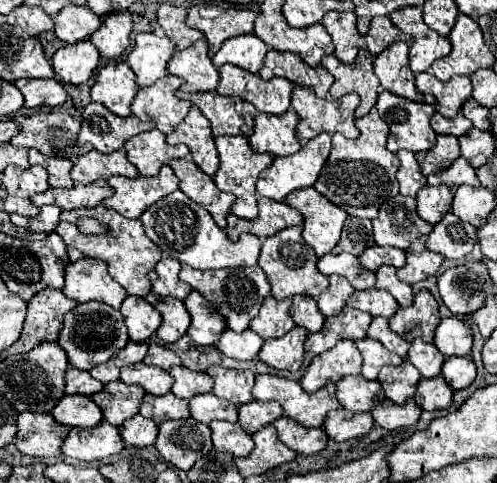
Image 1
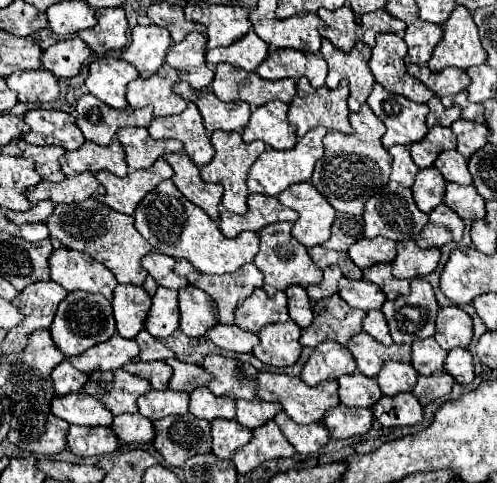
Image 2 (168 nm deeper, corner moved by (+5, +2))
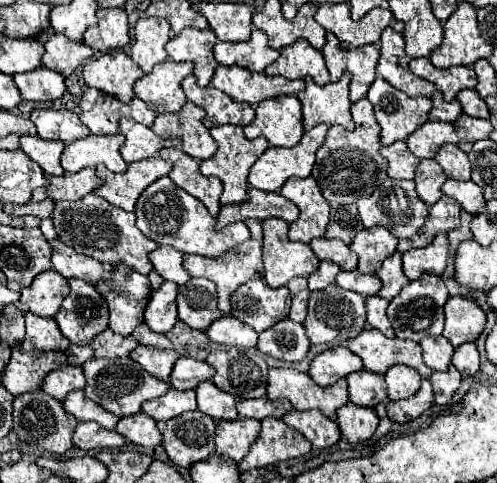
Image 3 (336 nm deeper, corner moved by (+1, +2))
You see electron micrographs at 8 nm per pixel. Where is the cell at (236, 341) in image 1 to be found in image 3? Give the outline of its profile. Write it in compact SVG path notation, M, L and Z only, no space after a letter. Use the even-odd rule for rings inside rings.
M223 316L213 326L209 326L207 336L211 342L221 346L235 346L235 348L251 348L257 344L257 332L251 326L235 320L233 316Z

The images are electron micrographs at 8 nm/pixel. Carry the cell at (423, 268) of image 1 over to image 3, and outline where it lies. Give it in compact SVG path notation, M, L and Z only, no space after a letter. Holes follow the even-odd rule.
M437 234L431 246L425 248L411 248L401 254L403 258L403 272L415 280L423 274L441 274L447 266L447 250L449 242L445 234Z

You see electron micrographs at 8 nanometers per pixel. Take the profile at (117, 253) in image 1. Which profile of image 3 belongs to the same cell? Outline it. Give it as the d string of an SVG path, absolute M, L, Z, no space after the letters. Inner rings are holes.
M87 194L77 202L57 202L53 210L53 226L59 234L59 240L67 246L71 246L75 252L91 256L107 266L123 264L131 270L137 270L139 274L149 274L153 270L149 262L149 252L157 248L157 244L141 234L141 230L135 226L135 212L125 212L117 206L111 206L105 198L99 198L95 194Z

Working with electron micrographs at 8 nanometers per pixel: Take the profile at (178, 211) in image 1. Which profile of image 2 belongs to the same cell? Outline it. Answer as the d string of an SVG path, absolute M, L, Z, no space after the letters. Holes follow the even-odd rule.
M171 180L155 186L135 210L135 228L137 232L161 254L173 258L189 260L199 272L205 274L227 274L235 272L247 262L253 262L259 250L259 236L255 232L241 232L233 240L225 240L219 226L191 200L187 200Z

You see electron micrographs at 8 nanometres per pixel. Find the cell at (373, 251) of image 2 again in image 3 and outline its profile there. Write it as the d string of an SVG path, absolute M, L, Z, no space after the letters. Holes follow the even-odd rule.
M385 228L361 230L349 248L359 256L359 272L373 274L377 266L397 250L397 238Z

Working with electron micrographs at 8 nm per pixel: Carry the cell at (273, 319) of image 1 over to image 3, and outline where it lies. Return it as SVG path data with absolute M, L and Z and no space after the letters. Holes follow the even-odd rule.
M257 278L257 280L249 280L245 282L243 286L239 286L235 292L233 292L233 298L231 298L231 316L241 320L243 324L251 326L255 332L263 332L267 328L271 328L273 324L281 322L287 318L289 314L289 306L291 306L291 296L289 296L289 290L287 286L283 288L269 288L265 284L263 278Z

